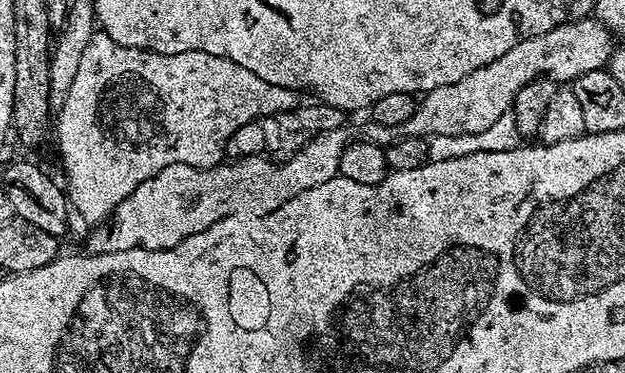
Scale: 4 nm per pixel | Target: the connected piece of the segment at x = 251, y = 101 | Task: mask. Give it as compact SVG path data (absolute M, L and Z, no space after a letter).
M95 33L83 49L83 61L79 61L79 73L75 73L75 81L71 81L71 89L65 95L63 105L59 108L58 117L55 119L55 139L57 135L57 147L61 150L61 163L65 166L64 186L67 188L67 198L70 208L77 211L89 222L89 225L101 225L112 216L114 209L121 204L131 192L143 185L147 177L159 173L159 169L167 169L167 165L176 163L192 163L194 165L216 165L222 162L225 146L229 143L229 138L236 133L240 127L245 127L248 123L256 124L264 115L273 115L276 111L286 111L298 106L298 92L271 85L263 81L263 77L255 77L251 69L243 69L243 65L235 65L235 61L223 57L215 57L211 53L202 51L188 51L187 53L175 53L174 55L164 55L154 51L144 51L134 47L124 47L104 33Z

